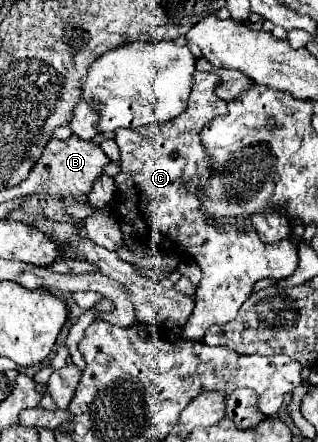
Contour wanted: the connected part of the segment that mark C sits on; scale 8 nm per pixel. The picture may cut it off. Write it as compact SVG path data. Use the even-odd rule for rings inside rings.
M198 72L198 74L194 74L194 84L192 84L188 108L178 118L172 118L170 122L162 122L162 124L150 124L150 126L140 128L140 130L116 130L114 132L116 134L114 140L120 148L122 172L114 178L116 186L118 186L118 198L114 200L112 208L118 212L120 220L134 224L135 232L140 235L138 239L142 245L154 250L160 247L167 254L177 257L186 254L186 256L194 258L194 262L202 268L204 276L196 288L196 308L190 316L190 322L186 322L186 326L182 326L178 332L182 338L190 338L190 340L202 340L204 332L210 326L226 324L226 322L234 320L240 306L244 304L244 300L252 294L252 284L256 280L272 278L272 276L284 278L286 274L294 274L294 270L298 266L298 248L288 238L266 246L260 242L260 238L252 226L246 230L238 230L236 226L226 226L222 230L214 228L210 218L200 212L202 198L196 198L192 188L188 184L184 184L184 182L196 182L200 186L208 178L208 158L206 158L206 152L200 144L198 132L210 120L226 114L226 110L228 110L226 108L228 102L216 96L218 84L220 84L220 78L216 74Z

